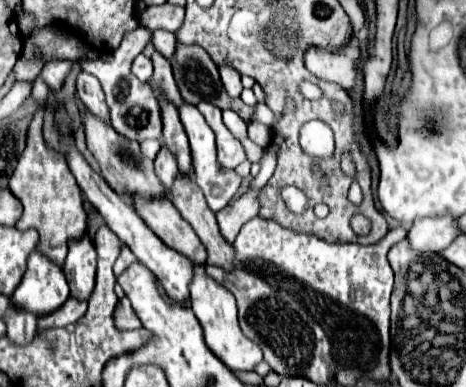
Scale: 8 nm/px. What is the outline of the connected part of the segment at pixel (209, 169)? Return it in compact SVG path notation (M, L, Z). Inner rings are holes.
M183 104L183 106L179 108L179 116L181 116L181 122L183 122L185 132L187 132L187 136L189 136L195 182L197 182L199 188L203 190L209 208L217 212L217 206L227 206L227 204L231 202L231 198L235 196L235 192L237 192L239 186L241 186L241 176L239 176L235 170L227 170L227 168L223 168L223 166L217 162L215 134L213 134L213 130L207 126L205 118L201 116L201 112L199 112L193 104Z

